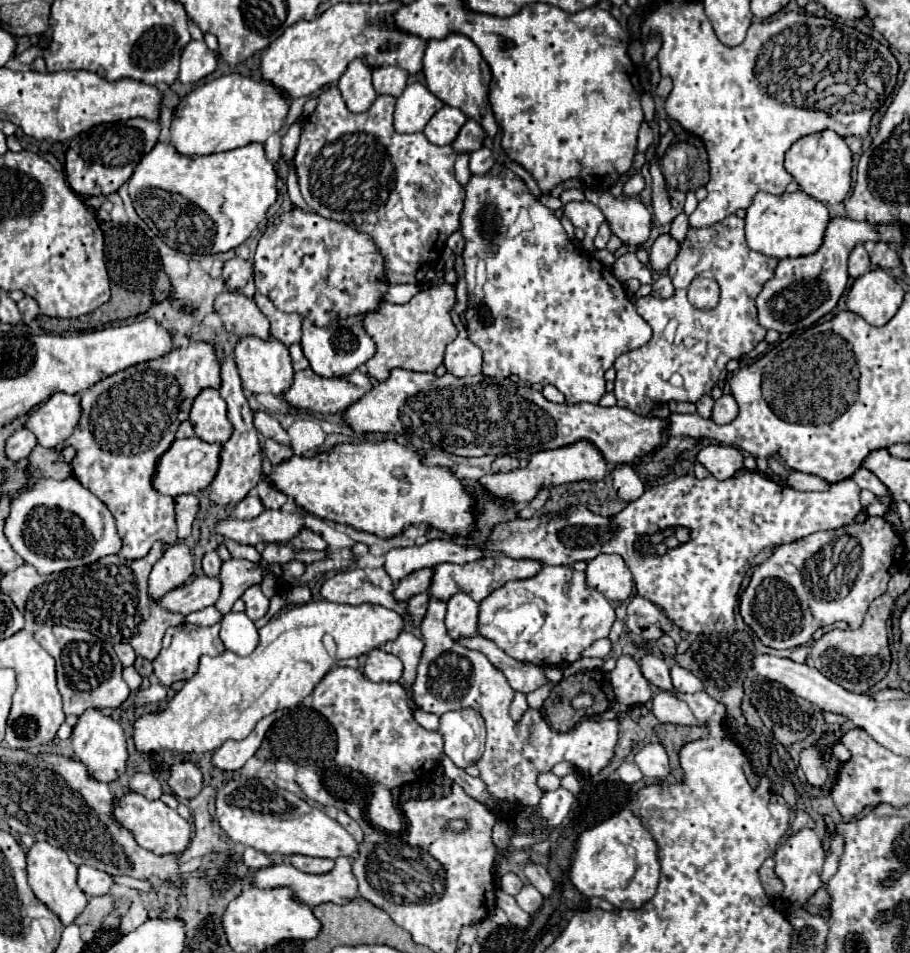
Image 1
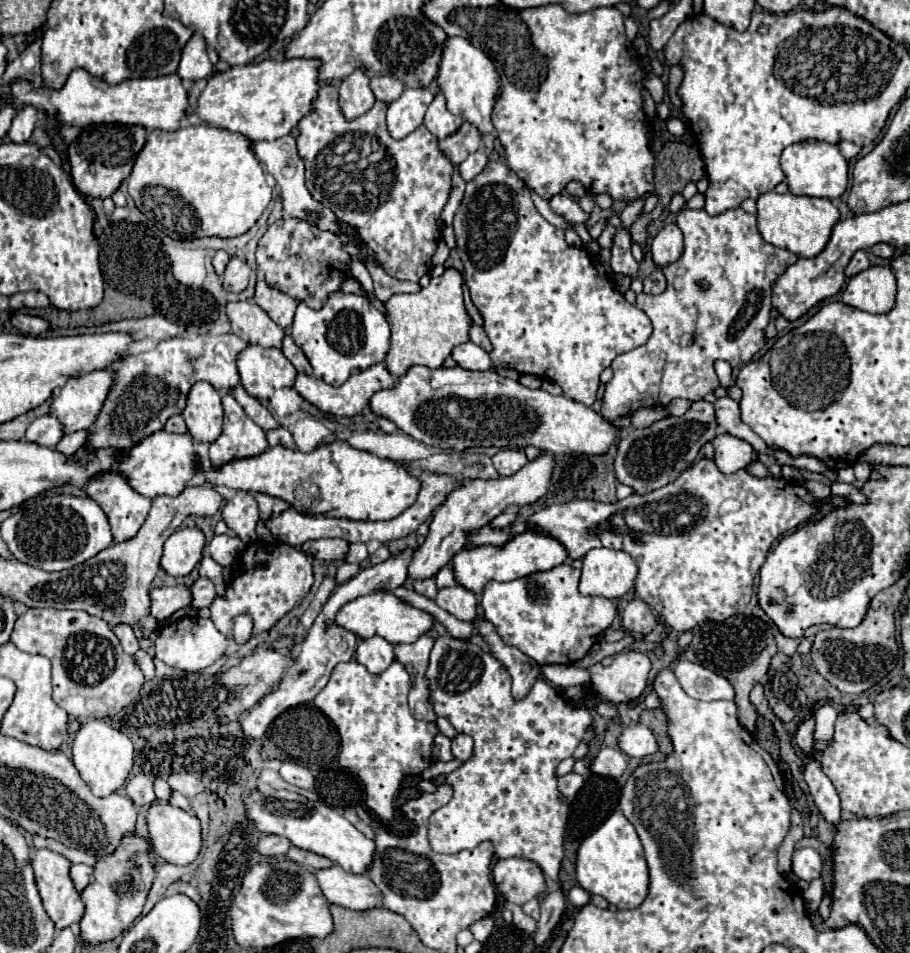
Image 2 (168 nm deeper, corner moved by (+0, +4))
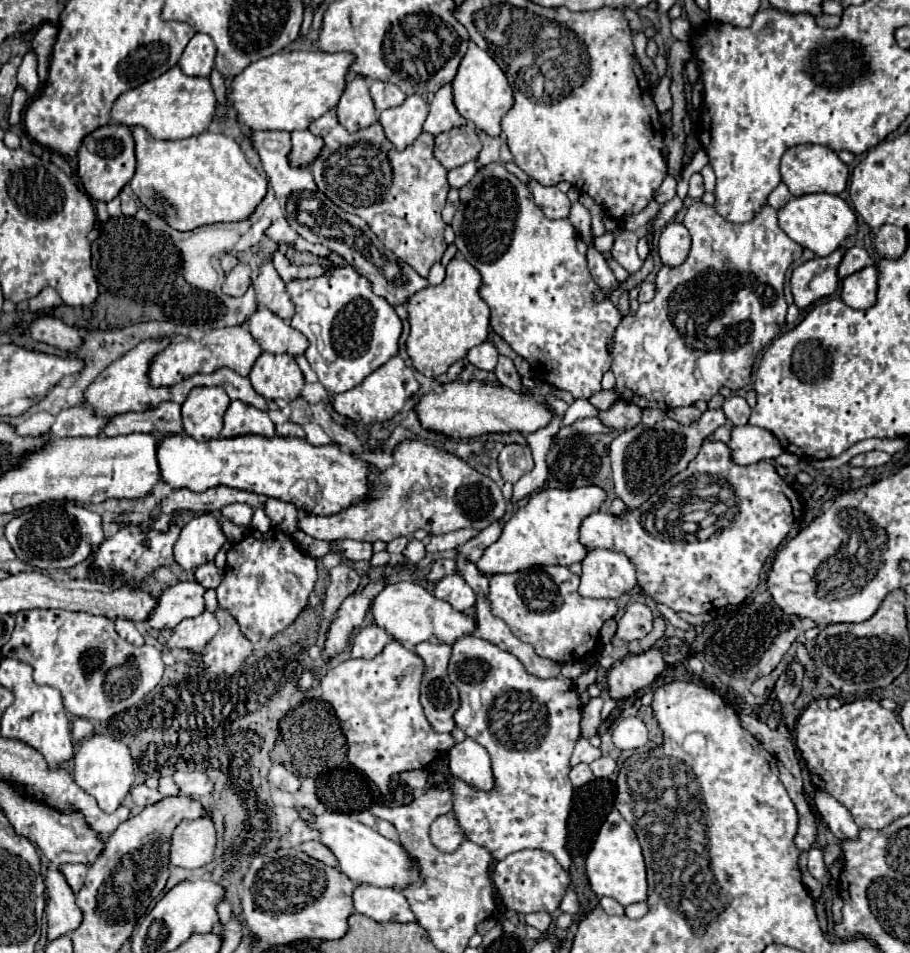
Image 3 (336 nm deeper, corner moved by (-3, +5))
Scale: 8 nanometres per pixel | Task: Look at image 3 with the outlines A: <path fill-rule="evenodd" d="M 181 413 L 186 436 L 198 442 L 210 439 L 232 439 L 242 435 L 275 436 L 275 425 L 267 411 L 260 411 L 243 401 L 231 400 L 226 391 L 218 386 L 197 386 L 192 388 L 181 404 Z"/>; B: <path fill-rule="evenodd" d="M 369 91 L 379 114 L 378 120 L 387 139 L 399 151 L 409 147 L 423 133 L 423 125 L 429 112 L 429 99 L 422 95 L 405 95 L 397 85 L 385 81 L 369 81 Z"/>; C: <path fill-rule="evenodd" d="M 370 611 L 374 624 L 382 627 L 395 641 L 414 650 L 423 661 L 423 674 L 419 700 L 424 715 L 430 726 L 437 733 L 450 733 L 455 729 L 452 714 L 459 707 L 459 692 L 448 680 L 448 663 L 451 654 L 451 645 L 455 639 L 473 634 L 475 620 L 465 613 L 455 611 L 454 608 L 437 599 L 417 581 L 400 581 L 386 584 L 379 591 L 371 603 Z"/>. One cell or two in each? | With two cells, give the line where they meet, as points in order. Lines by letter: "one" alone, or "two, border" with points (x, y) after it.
A: two, border (231, 400), (223, 414), (223, 425), (219, 433), (220, 437)
B: two, border (406, 95), (405, 99), (396, 106), (386, 108), (378, 113)
C: two, border (450, 645), (446, 642), (429, 642), (424, 640), (418, 642), (412, 649)

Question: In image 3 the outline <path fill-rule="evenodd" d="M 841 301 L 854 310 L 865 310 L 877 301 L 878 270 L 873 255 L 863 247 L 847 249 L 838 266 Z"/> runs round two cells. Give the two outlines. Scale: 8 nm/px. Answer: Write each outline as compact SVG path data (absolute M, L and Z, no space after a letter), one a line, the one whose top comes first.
M852 247L847 249L844 258L842 258L842 263L838 266L838 277L841 280L846 279L846 277L861 271L866 267L871 267L875 262L873 260L873 255L863 247Z
M875 263L841 280L841 301L854 310L865 310L874 306L877 301L878 278Z

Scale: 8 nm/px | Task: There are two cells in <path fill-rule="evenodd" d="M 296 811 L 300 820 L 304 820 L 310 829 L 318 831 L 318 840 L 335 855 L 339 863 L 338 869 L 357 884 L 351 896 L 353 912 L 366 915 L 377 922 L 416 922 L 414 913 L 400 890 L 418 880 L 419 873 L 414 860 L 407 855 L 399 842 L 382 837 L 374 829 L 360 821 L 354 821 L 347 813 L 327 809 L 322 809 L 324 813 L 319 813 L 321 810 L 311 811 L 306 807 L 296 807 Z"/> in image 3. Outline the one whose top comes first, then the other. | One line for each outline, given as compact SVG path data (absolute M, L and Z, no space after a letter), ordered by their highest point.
M296 807L300 820L304 820L310 829L318 831L320 843L326 845L335 859L338 860L338 869L345 873L356 884L367 883L375 887L390 887L402 890L414 880L418 880L419 873L415 868L414 860L407 855L399 842L392 841L376 833L374 829L354 821L347 813L339 813L322 809L310 810L306 807Z
M359 883L352 892L351 906L353 912L366 915L377 922L416 922L406 897L400 893L400 890L390 887Z

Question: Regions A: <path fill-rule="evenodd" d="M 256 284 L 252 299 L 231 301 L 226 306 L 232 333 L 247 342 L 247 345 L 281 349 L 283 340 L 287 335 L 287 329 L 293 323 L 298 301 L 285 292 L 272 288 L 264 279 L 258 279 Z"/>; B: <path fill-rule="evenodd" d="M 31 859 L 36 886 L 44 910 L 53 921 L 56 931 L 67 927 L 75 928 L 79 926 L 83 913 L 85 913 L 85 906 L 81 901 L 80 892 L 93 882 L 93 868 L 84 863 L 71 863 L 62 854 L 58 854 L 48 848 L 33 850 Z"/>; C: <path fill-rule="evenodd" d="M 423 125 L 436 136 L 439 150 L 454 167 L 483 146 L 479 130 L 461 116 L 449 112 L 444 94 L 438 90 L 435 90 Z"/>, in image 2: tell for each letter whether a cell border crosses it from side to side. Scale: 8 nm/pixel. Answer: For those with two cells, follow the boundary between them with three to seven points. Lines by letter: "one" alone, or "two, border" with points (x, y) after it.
A: two, border (251, 299), (269, 316), (286, 330)
B: two, border (72, 863), (69, 866), (68, 875), (79, 893)
C: two, border (464, 121), (452, 133), (438, 140)

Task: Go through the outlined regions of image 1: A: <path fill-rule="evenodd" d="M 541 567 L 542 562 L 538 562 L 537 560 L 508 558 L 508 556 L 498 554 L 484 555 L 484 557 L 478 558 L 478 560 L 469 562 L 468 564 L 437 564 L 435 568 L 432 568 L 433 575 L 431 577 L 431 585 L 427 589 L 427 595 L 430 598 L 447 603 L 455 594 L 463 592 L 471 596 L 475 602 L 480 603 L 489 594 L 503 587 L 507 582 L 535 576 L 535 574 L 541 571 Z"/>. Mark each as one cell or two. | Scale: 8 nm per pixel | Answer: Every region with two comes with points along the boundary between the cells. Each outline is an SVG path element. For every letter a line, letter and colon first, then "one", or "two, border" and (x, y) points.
A: one

